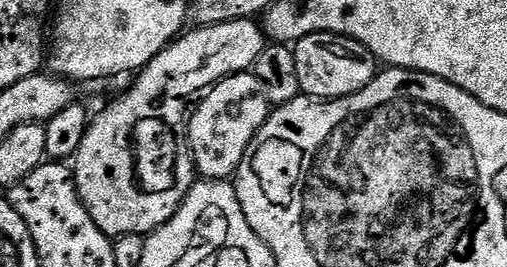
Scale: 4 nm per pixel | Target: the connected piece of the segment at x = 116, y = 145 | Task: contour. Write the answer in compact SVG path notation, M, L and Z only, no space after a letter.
M244 19L242 21L222 21L216 25L199 25L195 30L184 32L175 38L171 44L162 49L156 57L144 68L138 70L135 82L131 85L131 90L124 97L119 97L112 103L108 109L103 109L99 114L94 114L93 120L88 124L87 129L83 133L83 138L79 144L73 158L73 172L75 174L75 186L81 195L81 203L85 203L85 207L89 211L89 215L93 219L93 223L97 223L97 227L101 227L101 231L112 239L124 237L125 235L133 235L141 233L150 235L154 229L159 229L169 219L173 219L173 215L179 209L187 193L191 190L191 186L197 180L197 170L195 168L195 156L191 153L191 140L187 138L187 126L189 124L189 105L187 109L187 100L194 93L202 94L219 81L224 81L226 77L231 77L235 73L246 73L254 66L255 61L261 55L261 51L269 44L268 38L265 36L263 26L258 20Z

